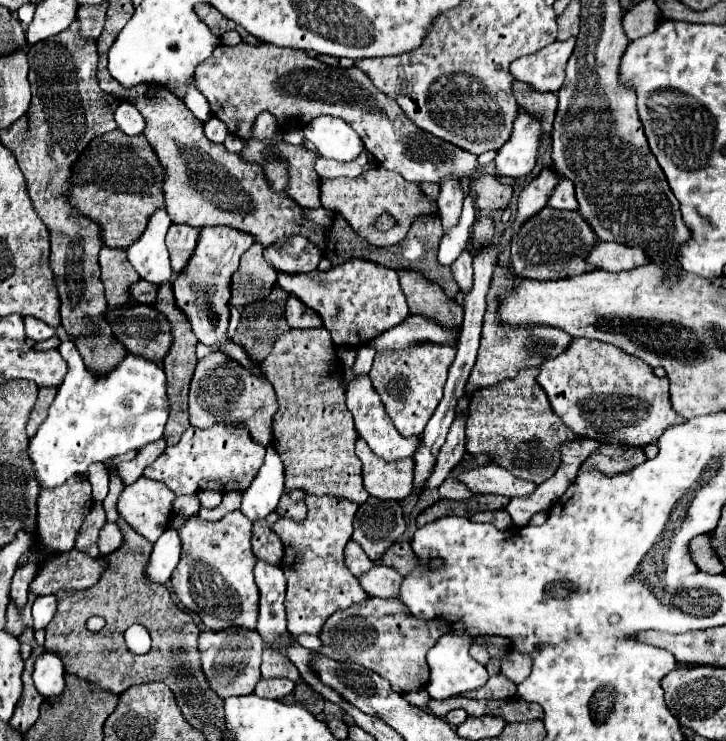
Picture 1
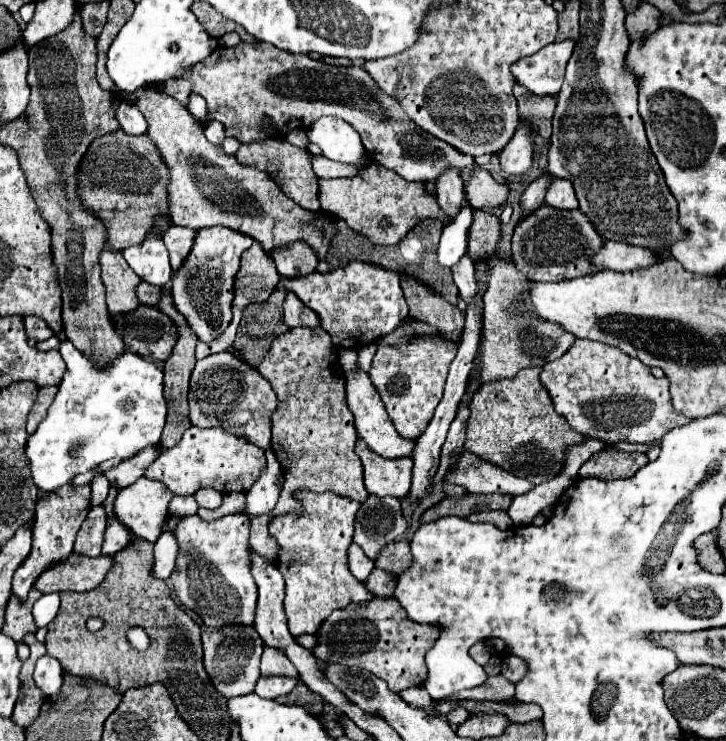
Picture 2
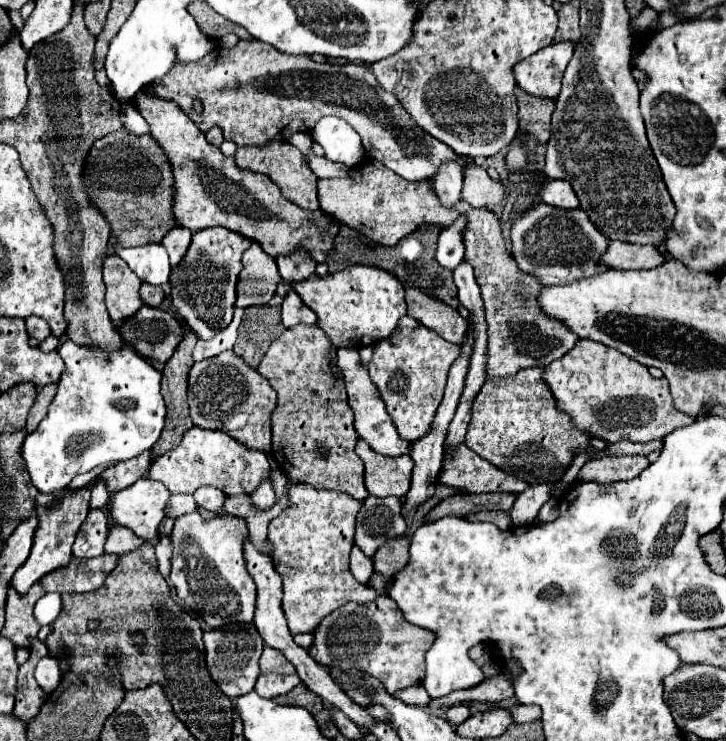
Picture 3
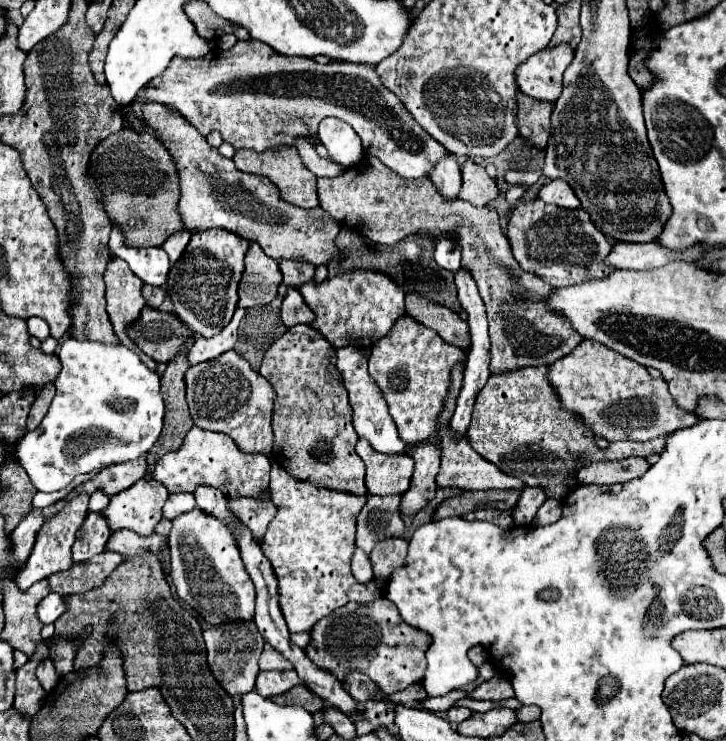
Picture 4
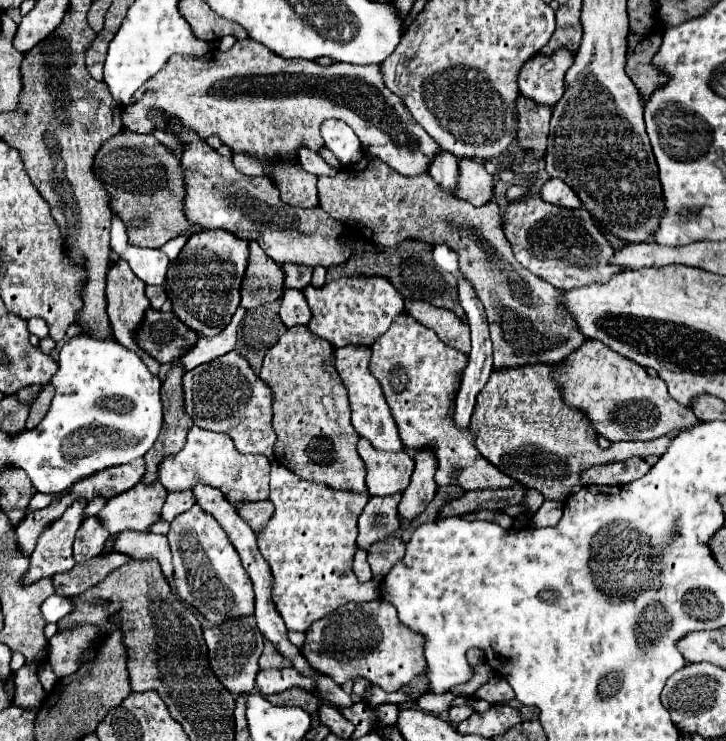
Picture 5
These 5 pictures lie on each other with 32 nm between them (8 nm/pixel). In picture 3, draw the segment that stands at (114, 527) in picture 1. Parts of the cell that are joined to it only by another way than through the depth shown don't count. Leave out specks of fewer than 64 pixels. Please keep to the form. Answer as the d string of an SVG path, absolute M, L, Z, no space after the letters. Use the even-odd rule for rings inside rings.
M110 528L110 534L108 534L108 540L106 540L106 546L104 546L104 552L110 552L110 554L126 554L126 552L134 552L136 548L140 548L142 544L150 544L150 546L156 546L160 538L154 538L154 540L144 540L144 538L138 538L132 530L128 528Z

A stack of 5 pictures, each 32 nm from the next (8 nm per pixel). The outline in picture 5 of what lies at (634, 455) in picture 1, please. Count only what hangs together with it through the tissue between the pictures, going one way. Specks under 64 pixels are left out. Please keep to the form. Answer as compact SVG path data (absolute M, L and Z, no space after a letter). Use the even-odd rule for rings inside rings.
M628 458L616 464L600 464L596 468L588 468L582 474L582 486L616 486L616 484L630 484L640 480L650 470L648 462L642 458Z

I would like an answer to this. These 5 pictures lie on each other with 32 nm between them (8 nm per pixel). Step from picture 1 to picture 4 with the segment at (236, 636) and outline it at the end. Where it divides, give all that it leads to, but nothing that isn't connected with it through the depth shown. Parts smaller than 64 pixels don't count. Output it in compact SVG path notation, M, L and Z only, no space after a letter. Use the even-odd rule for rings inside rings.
M234 620L220 624L216 628L204 630L204 642L208 648L208 664L214 678L230 696L242 696L254 690L254 682L258 676L258 658L262 654L264 638L258 632L254 620Z

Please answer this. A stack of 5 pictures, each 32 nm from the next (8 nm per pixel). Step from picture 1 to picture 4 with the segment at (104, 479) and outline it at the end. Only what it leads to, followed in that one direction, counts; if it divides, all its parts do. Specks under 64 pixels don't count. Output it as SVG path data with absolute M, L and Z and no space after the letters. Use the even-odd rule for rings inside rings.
M94 492L92 496L90 496L90 504L88 504L88 514L90 512L102 512L104 508L108 506L108 496L104 496L102 492Z

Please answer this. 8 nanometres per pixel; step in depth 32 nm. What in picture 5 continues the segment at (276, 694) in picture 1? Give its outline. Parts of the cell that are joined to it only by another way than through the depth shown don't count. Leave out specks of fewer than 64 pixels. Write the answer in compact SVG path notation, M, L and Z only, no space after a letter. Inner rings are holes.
M294 666L290 668L268 668L260 670L256 676L256 686L260 694L278 694L284 692L286 688L302 688L308 694L316 694L316 682L310 676L300 674Z

